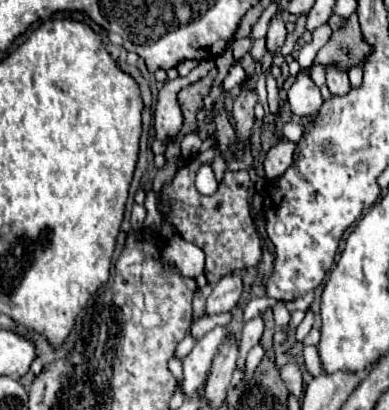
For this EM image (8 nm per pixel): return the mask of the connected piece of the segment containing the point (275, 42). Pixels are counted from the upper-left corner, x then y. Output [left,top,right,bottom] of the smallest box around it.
[267,16,287,54]

